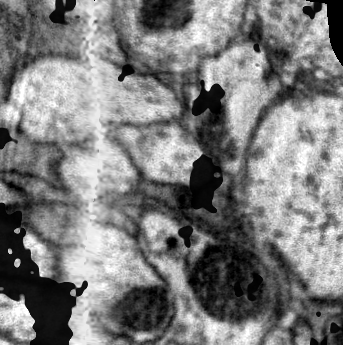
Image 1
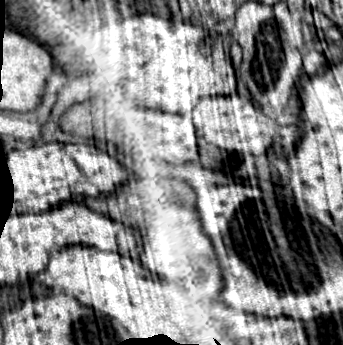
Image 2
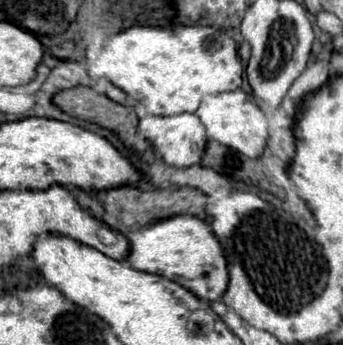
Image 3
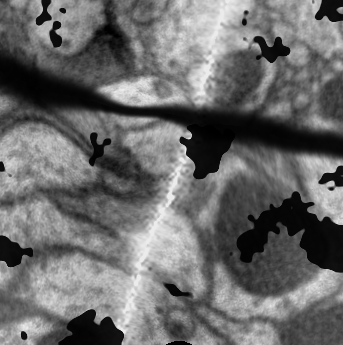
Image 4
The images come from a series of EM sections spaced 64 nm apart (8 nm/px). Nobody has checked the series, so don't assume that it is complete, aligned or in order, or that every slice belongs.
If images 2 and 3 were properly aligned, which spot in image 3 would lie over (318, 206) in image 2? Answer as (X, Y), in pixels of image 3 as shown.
(311, 224)

